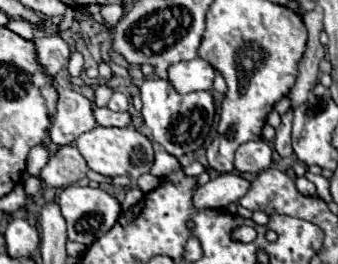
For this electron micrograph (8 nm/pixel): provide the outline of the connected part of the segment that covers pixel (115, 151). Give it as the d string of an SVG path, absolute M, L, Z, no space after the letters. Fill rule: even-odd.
M96 127L76 139L76 149L80 155L86 159L88 167L100 175L106 177L116 177L116 175L126 175L126 177L140 177L142 173L150 171L150 165L154 161L154 149L148 137L138 133L134 127Z

